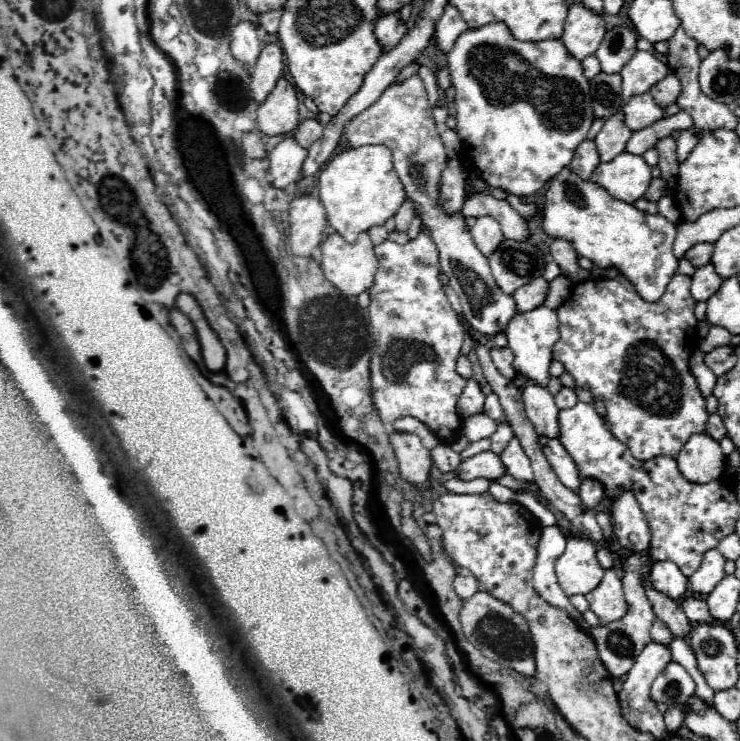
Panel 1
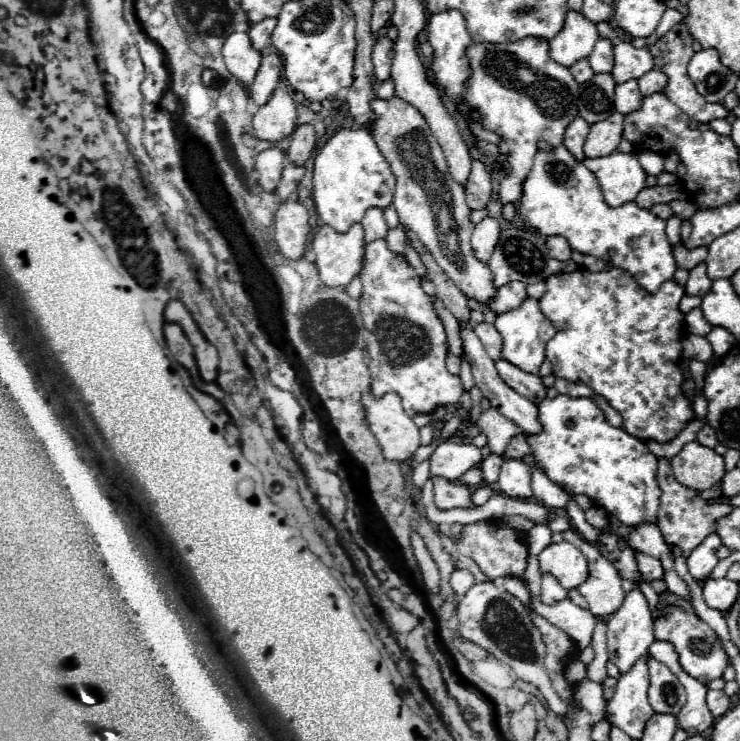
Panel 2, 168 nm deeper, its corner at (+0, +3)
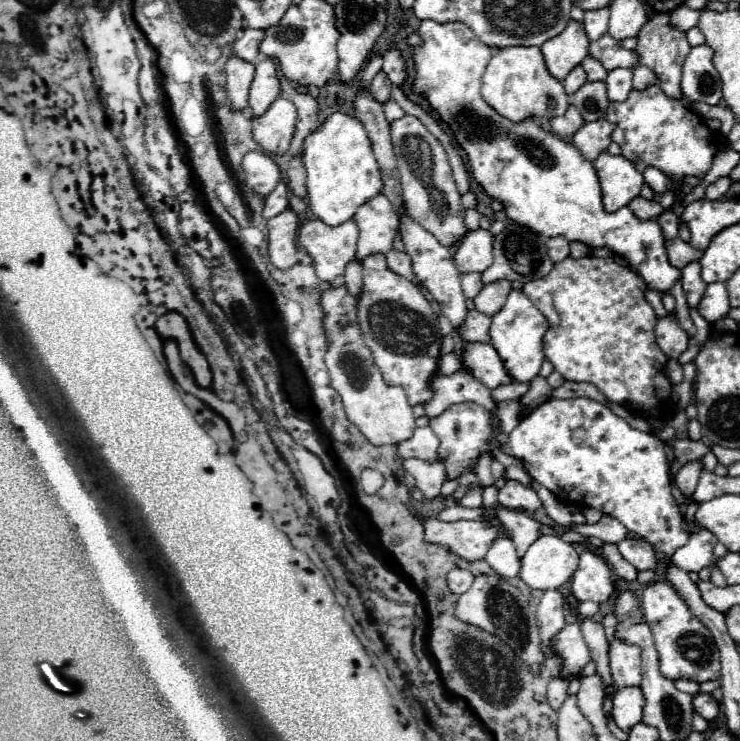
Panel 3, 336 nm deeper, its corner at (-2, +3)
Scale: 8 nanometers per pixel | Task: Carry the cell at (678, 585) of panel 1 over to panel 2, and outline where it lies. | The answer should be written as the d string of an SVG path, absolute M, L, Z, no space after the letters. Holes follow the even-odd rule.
M634 550L634 556L636 556L636 564L638 564L638 572L642 574L644 580L652 582L652 580L662 580L662 564L660 560L644 554L644 552L636 552Z

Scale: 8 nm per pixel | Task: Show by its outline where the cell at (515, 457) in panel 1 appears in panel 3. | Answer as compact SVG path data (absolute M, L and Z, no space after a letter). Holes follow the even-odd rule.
M506 480L506 484L498 492L498 502L504 508L516 508L516 510L530 510L534 512L536 508L542 506L538 494L526 486L522 486L516 480Z

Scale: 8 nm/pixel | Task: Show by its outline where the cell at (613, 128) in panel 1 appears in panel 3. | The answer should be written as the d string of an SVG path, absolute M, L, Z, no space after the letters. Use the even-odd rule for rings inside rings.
M606 118L602 120L594 120L594 122L586 122L576 134L574 134L574 146L580 150L580 154L594 162L598 154L606 152L610 142L612 142L612 132L614 132L614 124L608 122Z

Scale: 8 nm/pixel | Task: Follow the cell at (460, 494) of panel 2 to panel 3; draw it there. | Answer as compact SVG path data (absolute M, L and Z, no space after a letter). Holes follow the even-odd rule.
M404 460L404 470L416 478L416 486L422 490L426 500L440 496L440 488L446 482L446 468L442 464L426 464L422 460Z

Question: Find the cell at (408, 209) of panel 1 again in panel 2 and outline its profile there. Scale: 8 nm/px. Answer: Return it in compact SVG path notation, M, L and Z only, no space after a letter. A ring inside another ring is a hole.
M398 226L398 228L394 228L394 230L388 230L386 242L388 242L388 248L390 248L394 254L406 256L406 234L404 234L402 226Z

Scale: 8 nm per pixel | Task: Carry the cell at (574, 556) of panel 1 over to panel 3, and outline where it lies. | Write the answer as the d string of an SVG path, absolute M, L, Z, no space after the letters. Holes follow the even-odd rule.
M542 536L522 558L520 576L534 590L550 590L564 586L576 570L576 548L556 536Z

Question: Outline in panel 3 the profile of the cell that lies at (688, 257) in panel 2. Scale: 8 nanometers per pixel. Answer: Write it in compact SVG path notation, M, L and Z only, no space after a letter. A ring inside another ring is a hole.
M672 238L672 240L666 240L666 250L668 250L668 260L672 266L676 268L684 268L686 264L694 262L694 260L700 260L702 258L702 250L696 250L692 248L688 242L682 242L680 238Z

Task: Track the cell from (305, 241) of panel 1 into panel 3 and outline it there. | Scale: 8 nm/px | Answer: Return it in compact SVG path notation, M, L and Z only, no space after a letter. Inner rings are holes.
M286 208L282 214L268 220L268 254L276 268L290 268L298 262L296 258L296 234L298 234L298 214Z

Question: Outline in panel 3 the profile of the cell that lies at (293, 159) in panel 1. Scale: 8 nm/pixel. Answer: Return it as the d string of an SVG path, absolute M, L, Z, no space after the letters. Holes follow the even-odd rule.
M248 152L242 160L246 186L260 196L268 196L280 182L278 164L264 152Z

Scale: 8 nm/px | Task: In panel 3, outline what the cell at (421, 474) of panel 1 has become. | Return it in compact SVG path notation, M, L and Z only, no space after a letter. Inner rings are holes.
M344 286L330 288L322 292L320 302L330 304L332 312L326 316L330 330L336 330L330 350L326 354L326 366L332 376L332 386L340 392L348 420L374 444L374 446L396 446L408 440L414 430L414 414L408 404L404 388L388 386L382 380L382 374L372 362L370 350L366 348L360 330L356 326L356 296L350 296Z

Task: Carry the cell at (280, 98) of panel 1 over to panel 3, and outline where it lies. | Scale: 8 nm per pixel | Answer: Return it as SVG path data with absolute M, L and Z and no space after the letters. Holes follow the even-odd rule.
M276 98L254 122L254 140L268 154L284 154L290 148L296 126L296 106L288 98Z

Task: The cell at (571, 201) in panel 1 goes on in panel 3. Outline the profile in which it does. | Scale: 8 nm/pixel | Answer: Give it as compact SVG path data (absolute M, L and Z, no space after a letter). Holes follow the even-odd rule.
M424 20L418 28L418 34L422 36L424 44L414 48L414 90L428 98L430 106L440 114L442 122L450 124L450 130L454 132L458 144L468 154L472 176L476 178L476 182L482 184L488 196L504 204L506 216L544 236L564 236L570 242L582 242L590 248L606 246L612 252L624 256L628 264L646 280L648 288L668 292L680 278L680 270L668 262L666 240L660 224L656 220L640 220L628 206L616 212L606 212L594 166L592 162L582 158L576 146L566 144L560 138L544 132L534 120L514 124L502 118L484 102L484 98L480 96L480 78L492 56L492 48L482 44L478 36L474 36L474 32L462 22L440 24L434 20Z

